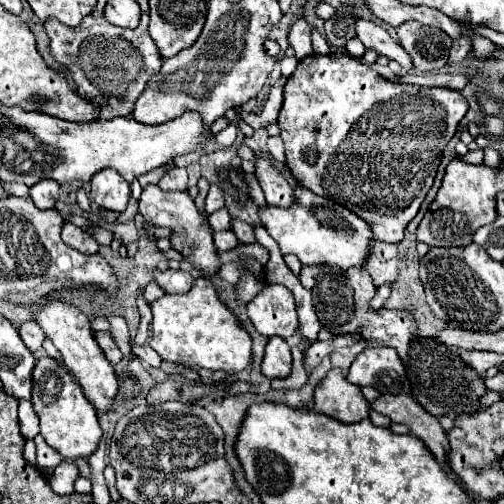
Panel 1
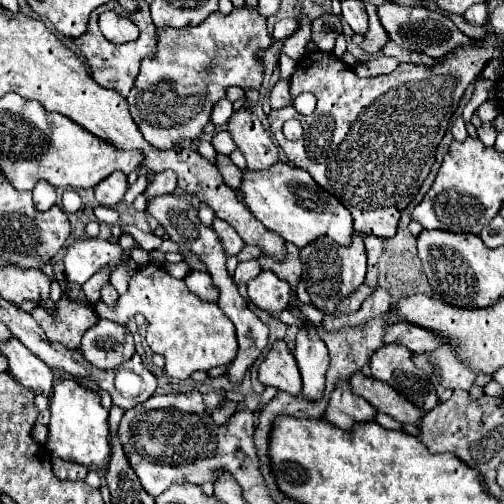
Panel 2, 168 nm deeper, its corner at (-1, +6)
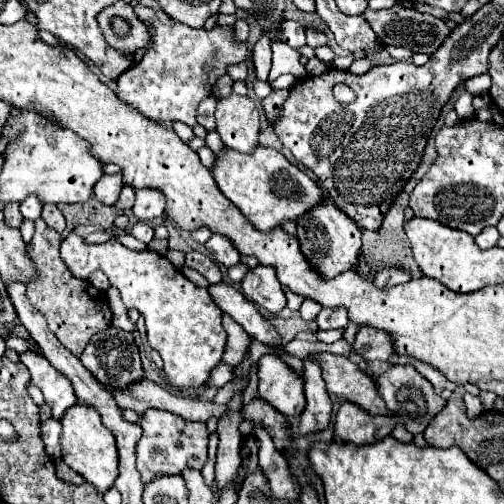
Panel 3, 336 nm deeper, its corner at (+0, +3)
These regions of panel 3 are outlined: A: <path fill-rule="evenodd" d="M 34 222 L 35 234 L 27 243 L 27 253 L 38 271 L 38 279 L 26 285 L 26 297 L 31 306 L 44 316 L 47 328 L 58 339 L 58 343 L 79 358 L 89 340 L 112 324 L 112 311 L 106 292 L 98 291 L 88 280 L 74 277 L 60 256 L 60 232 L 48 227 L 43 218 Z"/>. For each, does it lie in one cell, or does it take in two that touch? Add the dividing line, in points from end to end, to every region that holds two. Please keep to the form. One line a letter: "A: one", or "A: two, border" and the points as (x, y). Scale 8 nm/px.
A: one

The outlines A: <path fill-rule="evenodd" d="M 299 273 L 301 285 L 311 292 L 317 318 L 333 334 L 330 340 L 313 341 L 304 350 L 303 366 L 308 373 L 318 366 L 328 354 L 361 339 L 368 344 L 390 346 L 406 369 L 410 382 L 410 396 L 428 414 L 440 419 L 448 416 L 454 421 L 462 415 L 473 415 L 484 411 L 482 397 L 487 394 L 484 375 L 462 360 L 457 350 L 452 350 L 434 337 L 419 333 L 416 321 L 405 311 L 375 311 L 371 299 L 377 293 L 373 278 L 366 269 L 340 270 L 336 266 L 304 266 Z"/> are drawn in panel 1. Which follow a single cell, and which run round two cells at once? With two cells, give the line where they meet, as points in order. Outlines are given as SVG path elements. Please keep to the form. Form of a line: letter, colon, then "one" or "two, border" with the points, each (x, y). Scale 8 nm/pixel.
A: two, border (333, 335), (356, 333), (361, 338)

